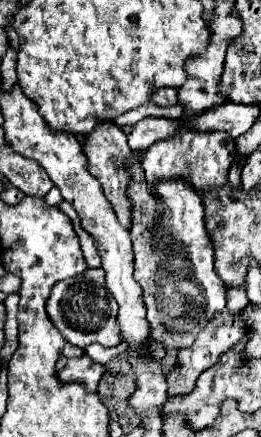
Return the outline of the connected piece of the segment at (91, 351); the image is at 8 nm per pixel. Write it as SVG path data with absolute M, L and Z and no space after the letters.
M124 341L112 348L104 348L101 345L94 343L86 347L85 351L95 362L105 365L112 358L118 356L118 354L124 353L127 347L128 344Z

